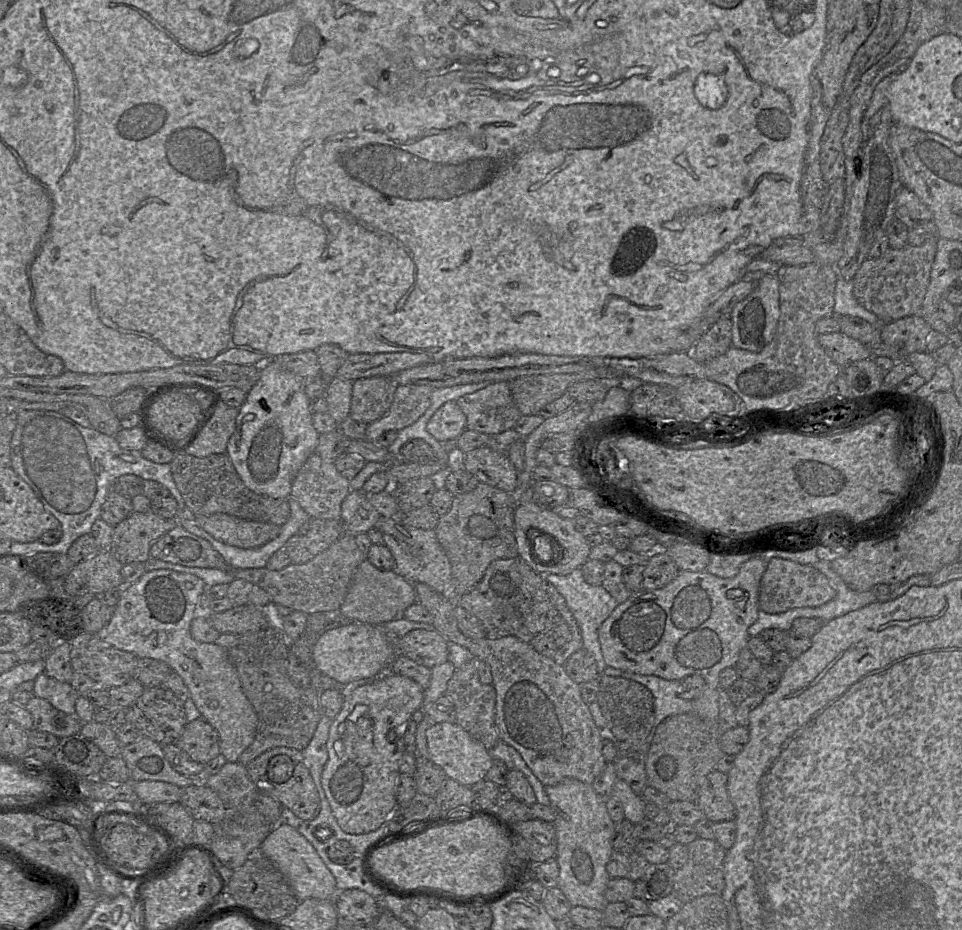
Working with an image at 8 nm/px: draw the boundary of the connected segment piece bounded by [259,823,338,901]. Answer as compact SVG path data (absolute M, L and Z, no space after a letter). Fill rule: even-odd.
M284 823L273 826L260 845L259 853L274 863L299 901L309 898L335 899L338 890L333 874L312 844L296 828Z

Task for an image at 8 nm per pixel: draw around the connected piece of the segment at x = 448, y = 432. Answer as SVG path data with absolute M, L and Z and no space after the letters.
M455 401L441 405L426 424L426 430L439 442L455 441L466 429L466 418Z

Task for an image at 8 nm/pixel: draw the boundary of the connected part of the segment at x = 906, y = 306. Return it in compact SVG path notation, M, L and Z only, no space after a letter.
M938 236L920 246L906 244L901 249L890 249L882 257L866 259L853 277L853 295L868 311L875 314L878 322L885 324L903 317L918 315L930 281L932 264L937 252Z

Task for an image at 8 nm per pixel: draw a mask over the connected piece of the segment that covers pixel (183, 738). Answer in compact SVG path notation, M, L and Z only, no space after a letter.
M202 717L188 722L176 743L193 761L204 765L220 754L218 734Z

